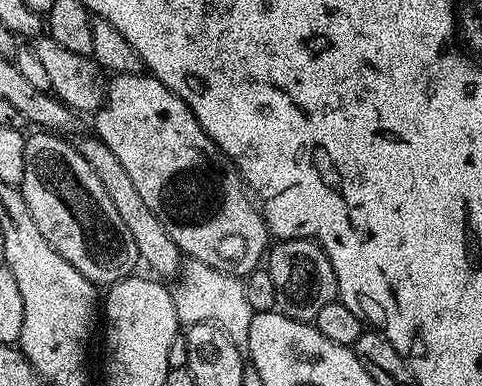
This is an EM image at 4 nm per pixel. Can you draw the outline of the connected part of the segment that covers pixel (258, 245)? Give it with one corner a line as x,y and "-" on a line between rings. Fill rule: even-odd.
134,72
133,74
121,74
120,76
112,75
107,84
107,92
103,95
103,104
98,112
94,113
93,120
95,120
94,135
103,140
105,146
109,146
109,150
113,150
113,154
117,154
121,166
125,166
125,171
129,174
129,179
136,184
145,206
149,206
149,210
153,210
153,214
157,214
161,226
165,226
169,238
173,238
173,242
184,257
200,260
205,266
213,266
217,270
228,272
229,275
240,278
246,277
248,272
260,267
261,261
269,248
269,233
267,224
263,220
263,214
259,211
252,193
244,184
243,177
239,175
235,165
225,159
223,153
209,138
209,134
205,134
205,130
197,122
197,118
189,110
187,103
177,94
173,94
173,90
169,90
155,76
150,74

